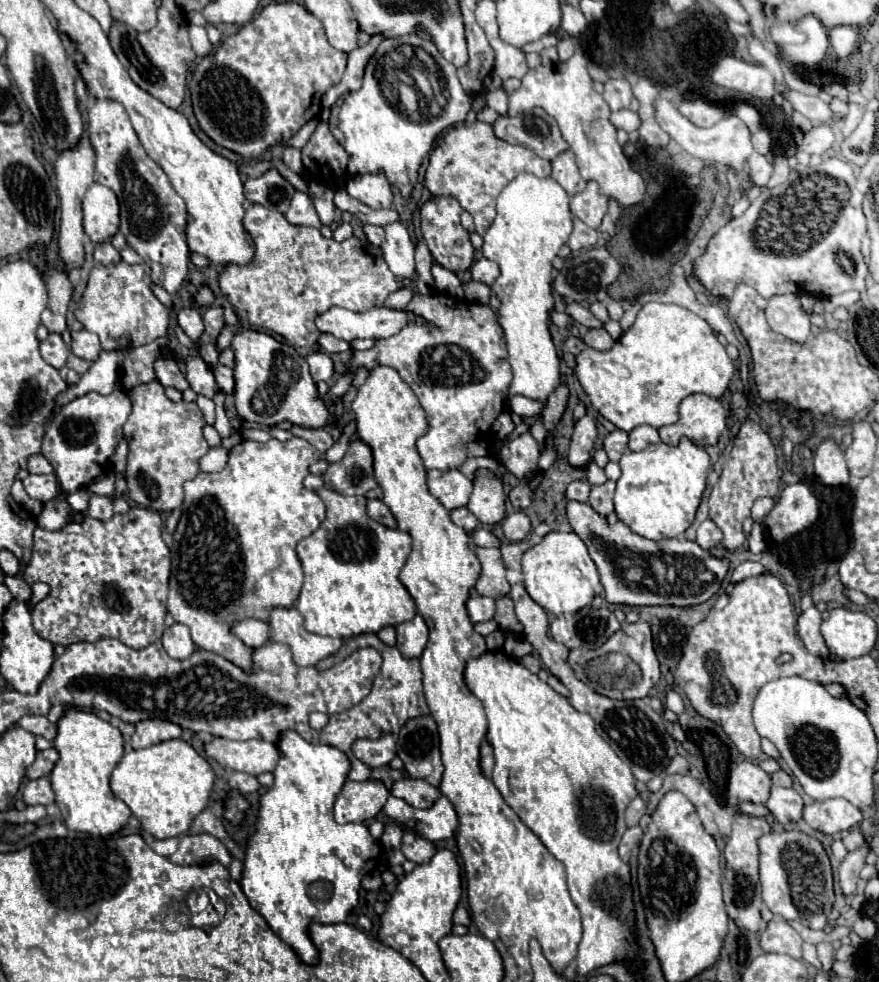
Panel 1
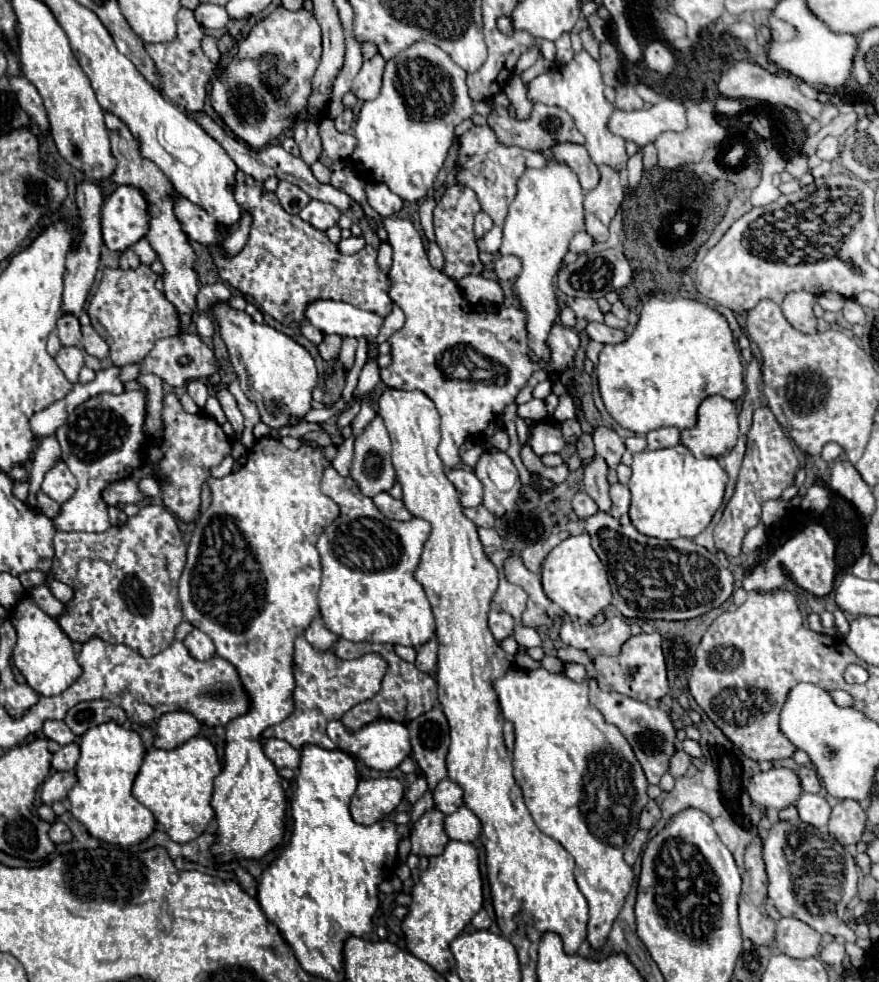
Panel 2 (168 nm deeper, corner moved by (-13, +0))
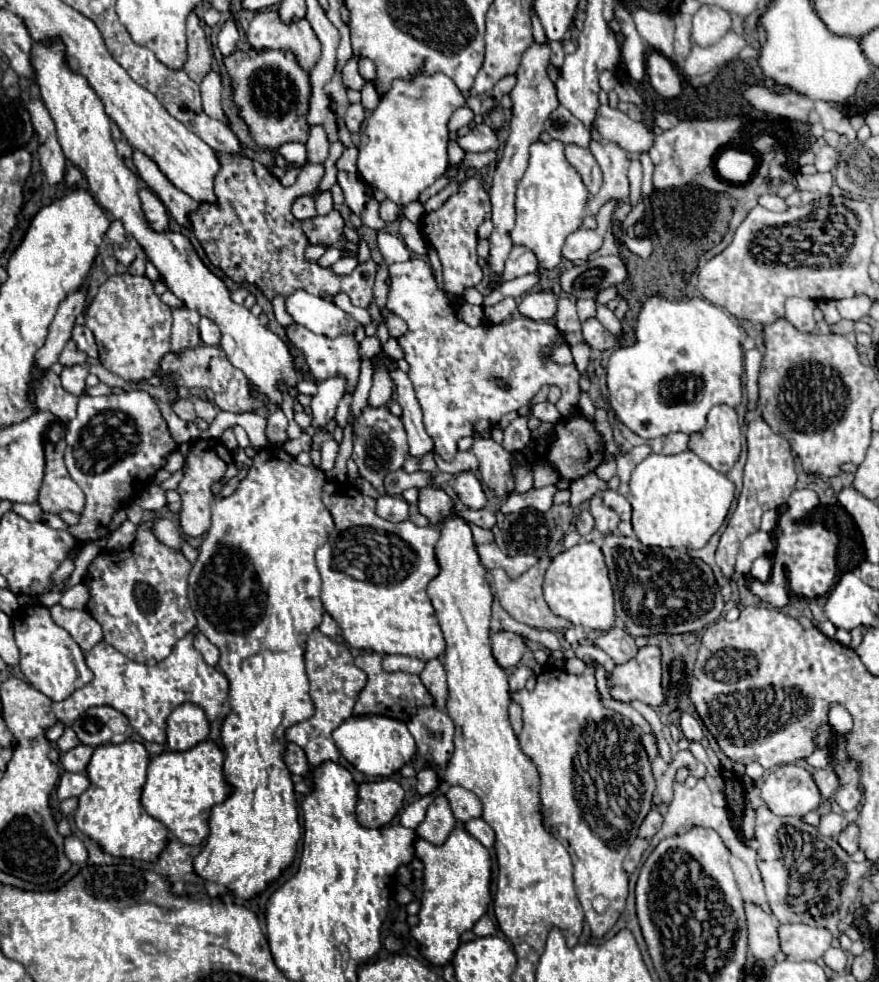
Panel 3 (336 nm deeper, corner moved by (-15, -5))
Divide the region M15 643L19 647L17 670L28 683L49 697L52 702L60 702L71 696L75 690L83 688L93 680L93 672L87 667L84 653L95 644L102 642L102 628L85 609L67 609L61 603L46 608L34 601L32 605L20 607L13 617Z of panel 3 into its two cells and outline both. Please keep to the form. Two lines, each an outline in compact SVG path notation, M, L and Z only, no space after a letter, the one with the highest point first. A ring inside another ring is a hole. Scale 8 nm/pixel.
M34 601L32 605L20 607L13 617L15 643L19 647L17 670L28 683L49 697L52 702L60 702L71 696L75 690L83 688L93 680L93 672L87 667L85 655L71 634L51 619L48 608Z
M59 603L49 606L48 610L53 622L71 634L83 653L89 652L95 644L102 642L103 632L99 622L85 609L67 609Z

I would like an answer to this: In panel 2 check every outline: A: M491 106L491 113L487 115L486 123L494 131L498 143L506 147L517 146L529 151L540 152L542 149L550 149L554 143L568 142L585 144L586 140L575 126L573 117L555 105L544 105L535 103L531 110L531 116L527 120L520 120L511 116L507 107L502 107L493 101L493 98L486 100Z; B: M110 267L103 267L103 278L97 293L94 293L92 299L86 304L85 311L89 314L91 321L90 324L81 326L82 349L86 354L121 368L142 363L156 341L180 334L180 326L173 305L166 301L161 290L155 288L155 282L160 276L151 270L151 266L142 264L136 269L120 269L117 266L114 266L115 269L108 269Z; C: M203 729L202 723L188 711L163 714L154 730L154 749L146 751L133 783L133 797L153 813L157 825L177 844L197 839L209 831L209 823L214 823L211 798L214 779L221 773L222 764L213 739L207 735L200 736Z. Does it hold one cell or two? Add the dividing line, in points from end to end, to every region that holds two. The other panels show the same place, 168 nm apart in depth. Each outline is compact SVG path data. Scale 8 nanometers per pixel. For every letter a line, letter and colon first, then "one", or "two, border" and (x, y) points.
A: one
B: two, border (91, 324), (92, 328), (108, 346), (107, 360)
C: two, border (199, 736), (195, 735), (174, 748), (154, 748)

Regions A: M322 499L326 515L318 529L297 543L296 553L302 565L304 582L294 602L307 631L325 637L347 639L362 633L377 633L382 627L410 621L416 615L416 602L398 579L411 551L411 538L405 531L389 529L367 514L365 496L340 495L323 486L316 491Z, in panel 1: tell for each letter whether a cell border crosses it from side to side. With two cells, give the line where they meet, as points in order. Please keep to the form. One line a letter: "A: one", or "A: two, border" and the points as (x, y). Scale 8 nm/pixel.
A: one

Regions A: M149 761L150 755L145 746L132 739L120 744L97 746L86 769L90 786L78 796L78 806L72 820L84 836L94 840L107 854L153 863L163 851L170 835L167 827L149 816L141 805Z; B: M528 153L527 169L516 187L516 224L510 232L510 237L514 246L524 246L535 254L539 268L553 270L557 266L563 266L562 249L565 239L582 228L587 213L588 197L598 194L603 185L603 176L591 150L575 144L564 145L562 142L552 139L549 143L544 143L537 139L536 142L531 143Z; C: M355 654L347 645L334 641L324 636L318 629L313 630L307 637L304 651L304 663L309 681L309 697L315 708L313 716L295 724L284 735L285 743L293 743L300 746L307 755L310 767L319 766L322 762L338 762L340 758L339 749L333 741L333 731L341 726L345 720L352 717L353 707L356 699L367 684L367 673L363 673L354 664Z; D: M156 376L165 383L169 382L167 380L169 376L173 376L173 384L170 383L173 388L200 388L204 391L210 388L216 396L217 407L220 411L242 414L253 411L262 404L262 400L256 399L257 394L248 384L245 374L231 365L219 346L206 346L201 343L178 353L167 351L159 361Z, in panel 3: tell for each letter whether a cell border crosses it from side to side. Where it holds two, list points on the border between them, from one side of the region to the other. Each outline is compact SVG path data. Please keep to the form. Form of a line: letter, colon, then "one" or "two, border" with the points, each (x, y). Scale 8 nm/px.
A: one
B: two, border (564, 145), (564, 157), (582, 179), (582, 183), (590, 195)
C: one
D: one

